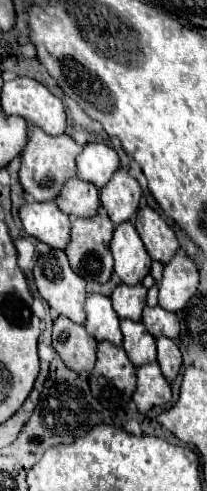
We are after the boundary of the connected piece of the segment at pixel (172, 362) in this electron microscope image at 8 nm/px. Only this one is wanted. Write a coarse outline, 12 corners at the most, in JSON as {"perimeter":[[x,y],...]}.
{"perimeter":[[157,337],[157,363],[169,381],[181,367],[173,339]]}

